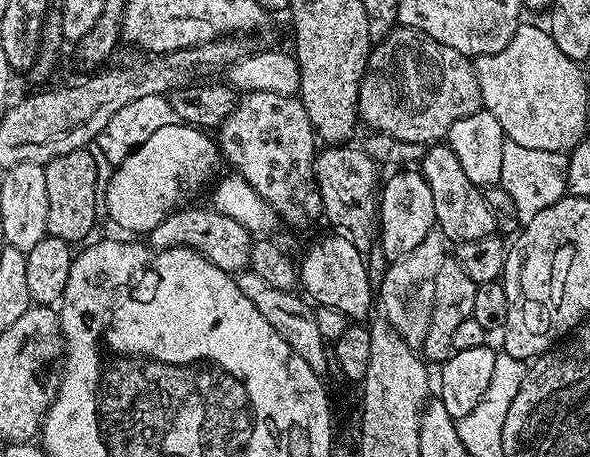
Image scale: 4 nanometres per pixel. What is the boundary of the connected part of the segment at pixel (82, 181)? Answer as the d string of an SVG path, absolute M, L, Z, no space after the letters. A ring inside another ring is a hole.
M88 149L67 152L45 163L47 176L47 228L46 235L70 244L84 243L90 237L99 214L99 182L97 186L98 159L89 155Z

